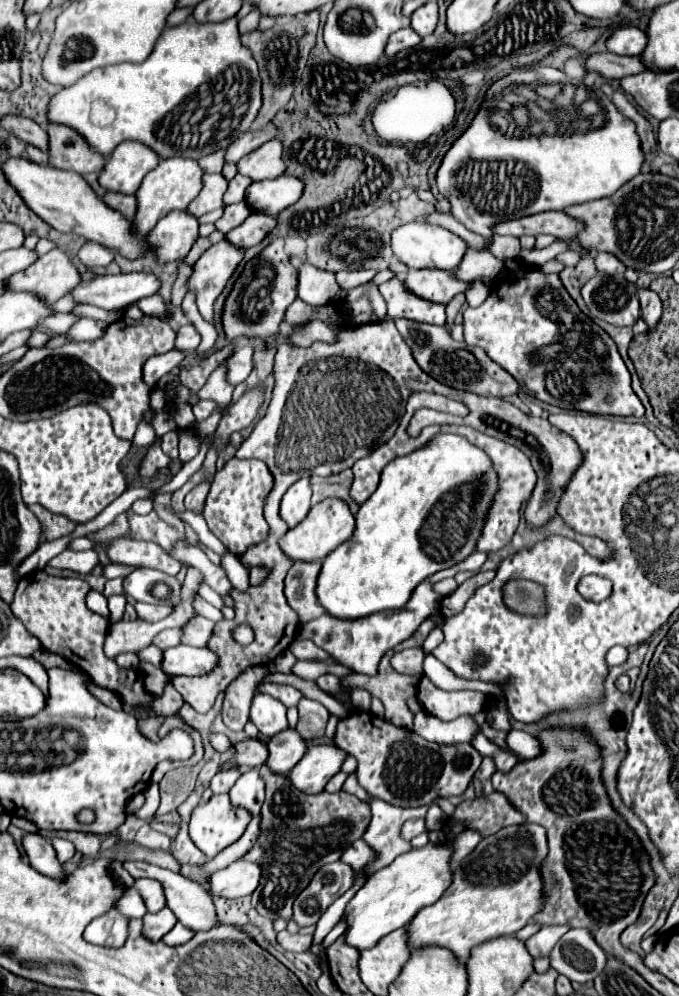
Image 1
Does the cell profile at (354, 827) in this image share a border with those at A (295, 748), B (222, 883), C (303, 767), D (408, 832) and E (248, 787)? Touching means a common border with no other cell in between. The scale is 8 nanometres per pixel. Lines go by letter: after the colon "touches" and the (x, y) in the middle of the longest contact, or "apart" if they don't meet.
A: touches (274, 769)
B: touches (259, 879)
C: touches (299, 789)
D: apart
E: touches (264, 789)

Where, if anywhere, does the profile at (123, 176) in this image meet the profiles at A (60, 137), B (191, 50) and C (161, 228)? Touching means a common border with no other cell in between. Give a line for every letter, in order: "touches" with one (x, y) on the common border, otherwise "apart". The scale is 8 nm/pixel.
A: touches (103, 165)
B: touches (140, 143)
C: apart

